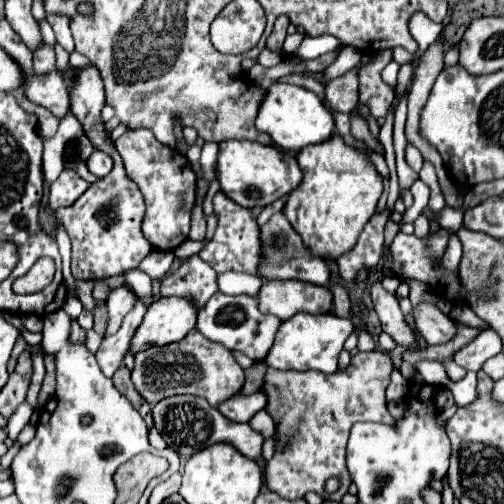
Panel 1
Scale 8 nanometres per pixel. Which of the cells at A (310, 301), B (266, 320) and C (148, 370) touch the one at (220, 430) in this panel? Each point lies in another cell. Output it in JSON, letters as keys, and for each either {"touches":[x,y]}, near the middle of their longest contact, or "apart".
{"A":"apart","B":"apart","C":{"touches":[186,394]}}

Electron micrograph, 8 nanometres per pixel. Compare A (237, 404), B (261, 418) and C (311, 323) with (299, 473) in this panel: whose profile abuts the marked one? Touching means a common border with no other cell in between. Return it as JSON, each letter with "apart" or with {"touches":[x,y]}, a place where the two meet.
{"A":{"touches":[266,397]},"B":{"touches":[273,420]},"C":{"touches":[303,370]}}

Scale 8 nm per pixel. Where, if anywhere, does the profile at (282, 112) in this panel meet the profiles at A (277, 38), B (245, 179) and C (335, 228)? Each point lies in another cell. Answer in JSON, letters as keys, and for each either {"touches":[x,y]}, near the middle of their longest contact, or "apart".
{"A":"apart","B":{"touches":[279,148]},"C":{"touches":[317,144]}}

